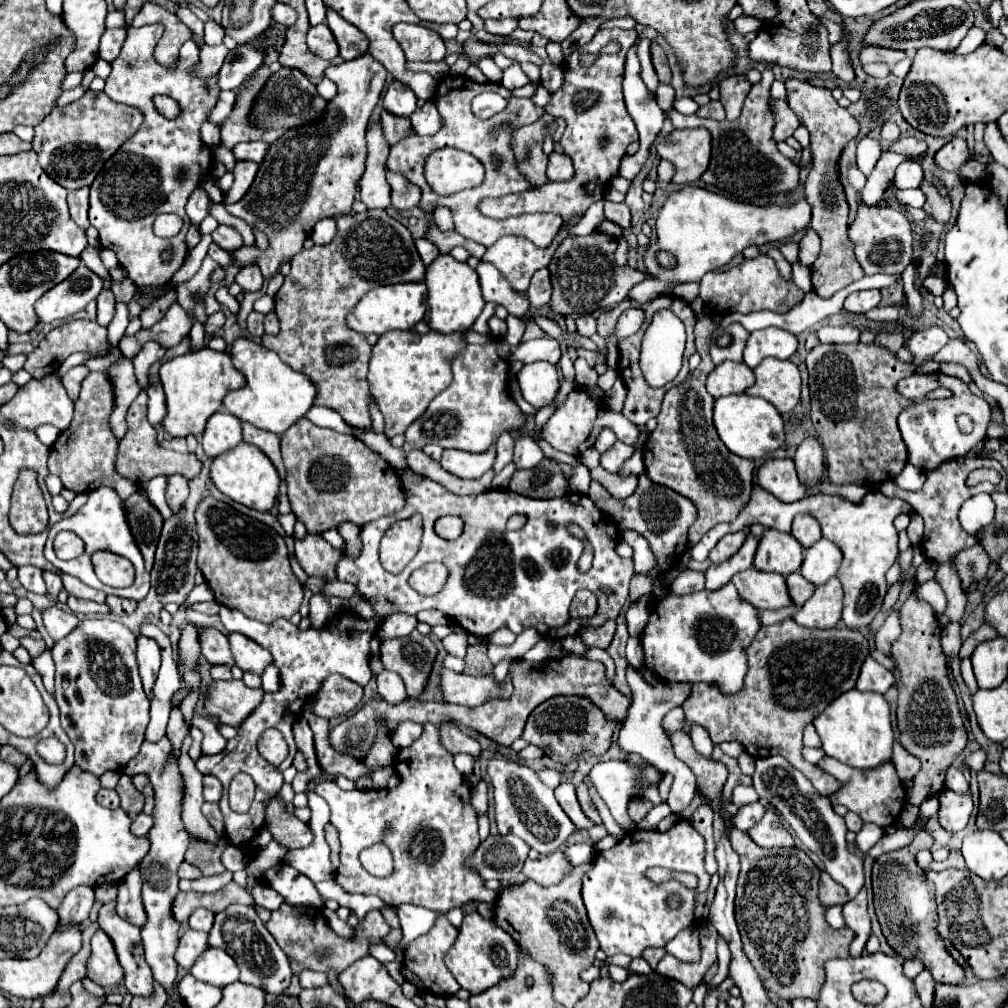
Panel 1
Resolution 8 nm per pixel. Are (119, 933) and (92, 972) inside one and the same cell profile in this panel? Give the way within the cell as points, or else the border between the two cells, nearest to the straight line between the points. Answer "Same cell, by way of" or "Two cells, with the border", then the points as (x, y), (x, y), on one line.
Two cells, with the border (100, 929), (103, 929), (113, 941), (120, 965), (124, 968), (125, 975), (122, 985)

